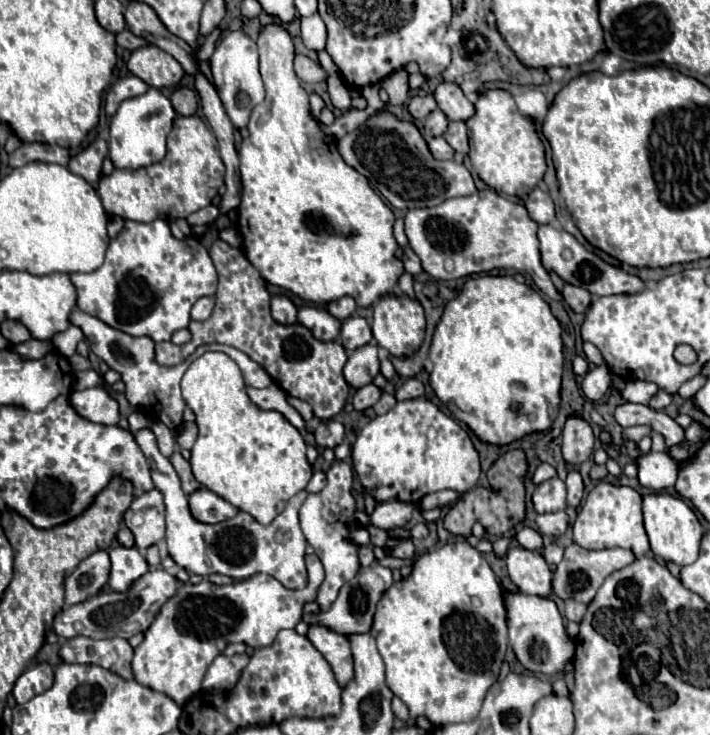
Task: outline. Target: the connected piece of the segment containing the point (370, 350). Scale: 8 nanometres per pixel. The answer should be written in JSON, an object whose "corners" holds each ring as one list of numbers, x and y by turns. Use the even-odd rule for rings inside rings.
{"corners":[[367,343,363,347,357,347,349,353,349,359,345,363,343,375,351,387,363,387,373,381,373,377,379,373,379,359,377,359,377,347]]}

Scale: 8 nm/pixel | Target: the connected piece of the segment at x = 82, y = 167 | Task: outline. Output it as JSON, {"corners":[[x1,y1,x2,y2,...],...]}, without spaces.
{"corners":[[97,137,89,147,85,147,81,153,71,157,69,171,81,175,87,183,95,185,101,177,101,165,103,165,103,159,107,157,107,153,109,151,107,151,105,139]]}

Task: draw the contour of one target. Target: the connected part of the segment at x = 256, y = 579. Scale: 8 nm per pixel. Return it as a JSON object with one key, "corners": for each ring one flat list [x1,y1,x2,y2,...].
{"corners":[[316,554,306,556,306,567,308,583,307,587,301,591,285,589,275,577,265,575,265,573,255,573,253,577,249,577,245,581,235,581,231,585,215,585,207,577,195,585,183,583,177,589,177,593,173,595,173,599,169,599,165,603,165,607,161,607,155,621,145,631,143,643,135,651,135,657,131,661,135,681,153,691,161,691,161,693,169,695,177,705,185,705,185,701,189,701,193,695,197,695,201,691,201,681,205,677,207,667,211,665,211,661,217,655,221,655,225,651,225,647,229,643,245,643,255,649,265,647,275,641,275,635,281,629,293,629,299,623,303,605,307,601,315,601,315,593,323,581,323,565]]}

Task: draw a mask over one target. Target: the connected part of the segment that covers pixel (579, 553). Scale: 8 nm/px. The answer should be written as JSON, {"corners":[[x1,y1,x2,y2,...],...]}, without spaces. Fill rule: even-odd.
{"corners":[[571,543,565,549,563,561,557,565,557,569,553,573,553,591,561,599,577,599,581,603,591,603,597,589,607,579,607,575,611,575,613,571,617,571,633,561,635,561,635,555,629,549,613,547,613,549,603,549,603,551,591,551,591,549,579,547,577,543]]}

